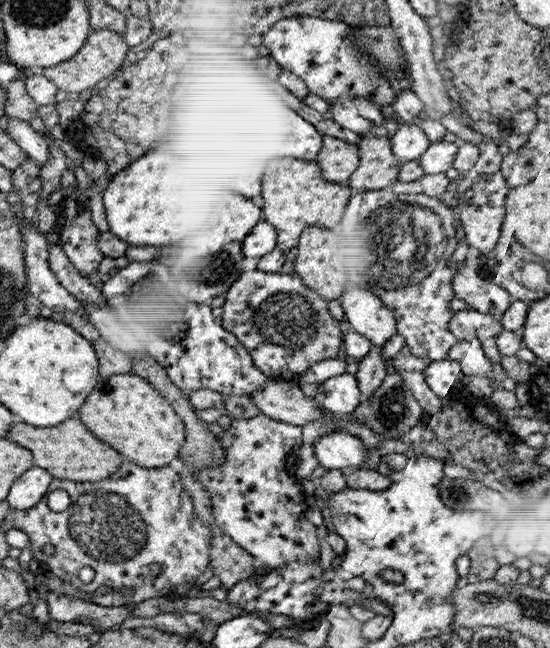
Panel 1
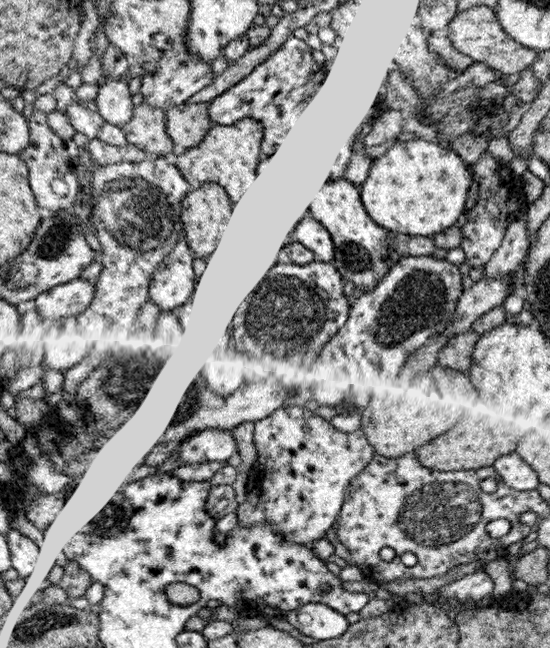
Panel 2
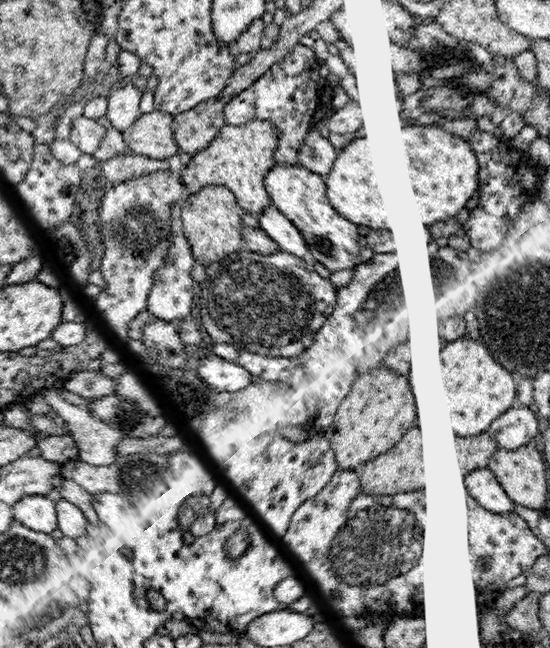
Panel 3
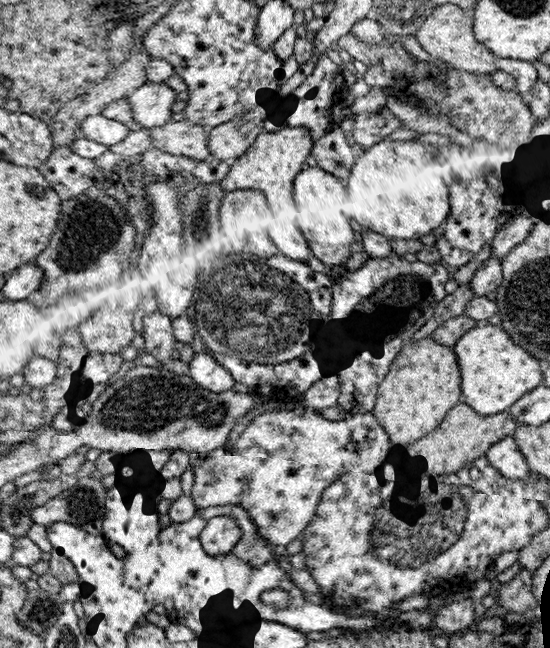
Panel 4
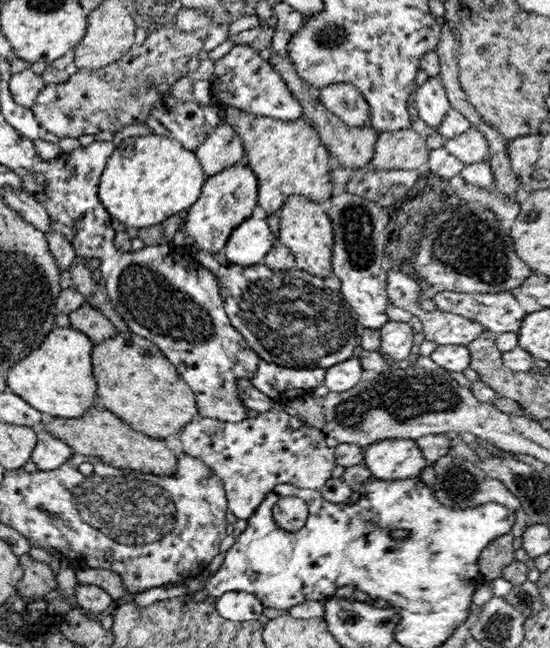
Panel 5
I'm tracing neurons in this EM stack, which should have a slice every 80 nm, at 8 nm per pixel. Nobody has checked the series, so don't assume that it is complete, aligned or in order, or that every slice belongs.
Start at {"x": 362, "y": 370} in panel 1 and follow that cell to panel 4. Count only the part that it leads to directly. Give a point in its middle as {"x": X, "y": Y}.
{"x": 159, "y": 338}

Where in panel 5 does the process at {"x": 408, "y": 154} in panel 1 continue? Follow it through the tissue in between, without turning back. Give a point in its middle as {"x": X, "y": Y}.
{"x": 431, "y": 102}

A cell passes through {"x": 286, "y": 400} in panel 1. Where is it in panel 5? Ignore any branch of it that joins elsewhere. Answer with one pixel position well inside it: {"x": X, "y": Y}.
{"x": 407, "y": 403}

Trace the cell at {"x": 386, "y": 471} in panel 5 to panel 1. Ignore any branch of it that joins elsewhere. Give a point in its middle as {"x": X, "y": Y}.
{"x": 337, "y": 450}

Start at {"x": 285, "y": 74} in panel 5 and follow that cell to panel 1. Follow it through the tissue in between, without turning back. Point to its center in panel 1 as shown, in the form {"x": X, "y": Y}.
{"x": 338, "y": 159}

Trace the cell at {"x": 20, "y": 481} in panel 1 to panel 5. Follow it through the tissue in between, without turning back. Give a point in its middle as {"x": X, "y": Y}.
{"x": 50, "y": 452}

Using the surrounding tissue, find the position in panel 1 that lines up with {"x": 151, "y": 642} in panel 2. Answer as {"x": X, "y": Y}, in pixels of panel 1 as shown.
{"x": 416, "y": 621}

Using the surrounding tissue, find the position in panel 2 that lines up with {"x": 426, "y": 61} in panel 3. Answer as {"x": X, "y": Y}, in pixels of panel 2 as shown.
{"x": 433, "y": 77}

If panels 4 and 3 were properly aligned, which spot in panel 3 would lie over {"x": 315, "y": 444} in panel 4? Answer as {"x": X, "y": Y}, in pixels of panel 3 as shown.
{"x": 272, "y": 469}

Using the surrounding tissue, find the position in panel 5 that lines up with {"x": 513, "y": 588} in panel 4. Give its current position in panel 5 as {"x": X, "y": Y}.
{"x": 38, "y": 568}

